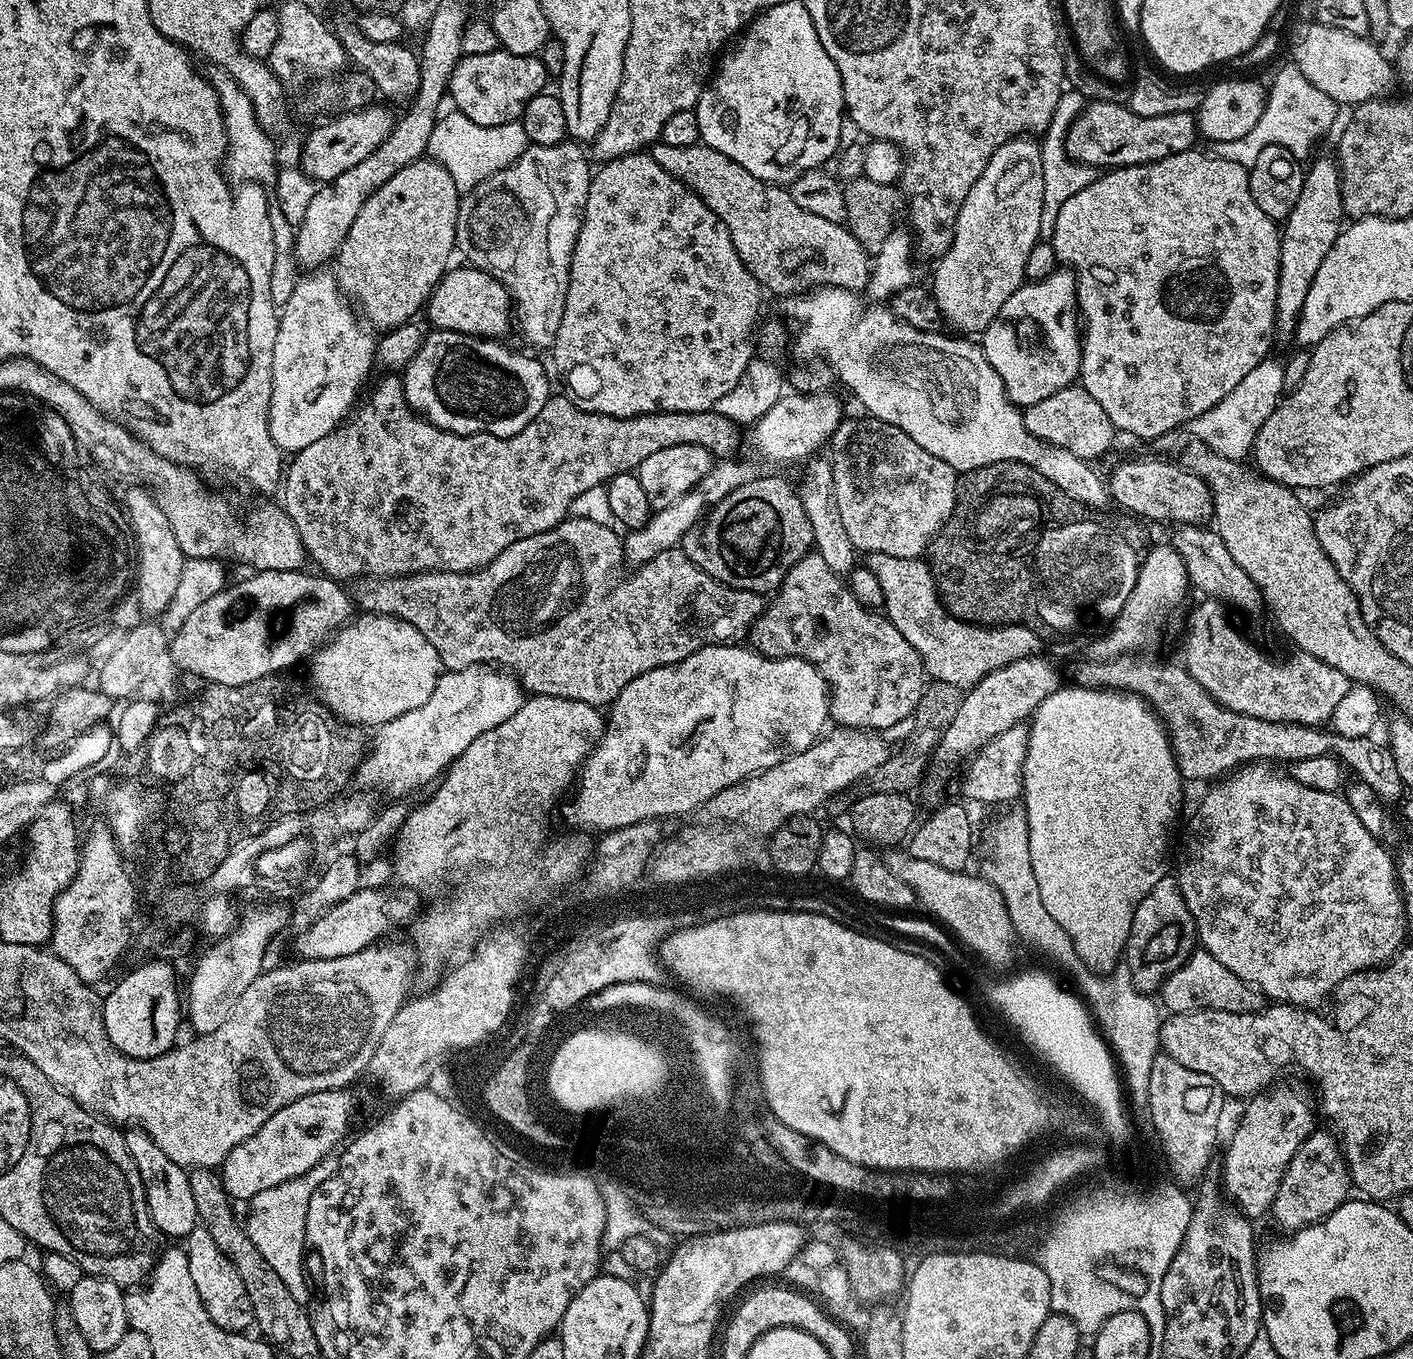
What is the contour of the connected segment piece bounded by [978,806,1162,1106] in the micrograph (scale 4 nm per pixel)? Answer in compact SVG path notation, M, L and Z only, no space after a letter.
M1008 806L1003 809L1001 816L993 818L985 828L984 837L978 840L978 860L980 856L979 875L991 882L1000 891L1006 902L1006 910L1010 914L1013 932L1021 941L1025 940L1036 952L1041 952L1052 964L1057 964L1070 979L1073 980L1075 991L1082 997L1088 1007L1096 1027L1106 1039L1108 1047L1122 1073L1123 1087L1129 1101L1140 1106L1147 1105L1150 1094L1150 1069L1154 1066L1154 1058L1161 1055L1160 1026L1162 1023L1162 1008L1153 997L1146 992L1140 992L1132 984L1127 967L1120 966L1111 974L1101 974L1087 968L1082 958L1074 950L1074 942L1070 942L1070 934L1050 918L1046 906L1042 906L1042 894L1038 894L1038 878L1034 878L1034 866L1030 866L1030 842L1028 841L1028 819L1024 817L1024 809L1020 806Z

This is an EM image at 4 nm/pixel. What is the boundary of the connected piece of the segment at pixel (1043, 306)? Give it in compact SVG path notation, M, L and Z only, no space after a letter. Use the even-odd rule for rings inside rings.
M1057 267L1048 277L1021 284L994 322L982 333L982 347L990 366L998 370L1006 394L1021 409L1063 388L1073 387L1080 374L1082 321L1076 302L1076 275ZM984 339L984 340L983 340Z

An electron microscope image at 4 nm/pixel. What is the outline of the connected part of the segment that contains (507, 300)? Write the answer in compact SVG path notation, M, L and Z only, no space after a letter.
M471 266L449 267L426 301L427 323L441 332L461 332L467 336L504 338L514 324L513 302L506 289L490 274Z

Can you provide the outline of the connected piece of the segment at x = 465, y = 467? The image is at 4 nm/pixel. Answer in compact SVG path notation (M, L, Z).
M384 374L384 377L382 377L381 380L373 386L372 393L370 393L368 397L366 396L367 395L359 401L358 407L347 417L346 423L343 426L335 428L333 432L326 434L326 438L318 438L318 442L313 442L310 446L306 446L306 448L301 452L295 453L295 455L289 459L292 460L289 464L287 461L286 467L282 472L282 487L279 489L279 492L281 491L280 497L278 497L279 503L282 505L285 514L290 518L290 522L294 522L294 530L298 530L298 538L302 538L302 546L304 547L307 559L311 561L311 563L313 560L313 562L320 567L317 569L319 569L323 575L328 576L331 580L337 582L345 582L344 580L355 582L361 578L409 576L415 572L477 572L478 569L486 567L486 565L488 565L494 558L498 558L498 554L502 554L502 550L506 550L506 546L510 546L522 538L530 538L534 534L542 534L546 530L550 530L554 526L558 526L562 523L569 513L571 513L572 504L578 498L578 494L586 494L586 490L601 487L605 482L612 479L613 476L639 469L640 464L642 462L646 462L646 458L650 458L650 454L658 454L658 450L666 450L666 446L702 446L707 450L707 452L711 452L713 457L728 458L735 453L732 451L734 451L740 444L741 429L730 418L726 418L723 411L720 410L712 411L712 432L654 432L656 422L624 422L624 416L607 416L606 414L587 412L586 410L579 408L575 400L569 398L567 395L561 394L561 396L553 395L549 398L546 402L546 406L542 406L540 413L536 415L536 417L533 418L525 428L518 430L518 434L514 434L513 436L491 436L485 432L479 432L478 434L470 434L469 436L459 436L458 434L447 432L438 426L434 426L430 421L425 420L423 416L413 412L412 409L409 408L406 398L404 397L404 382L399 375Z

